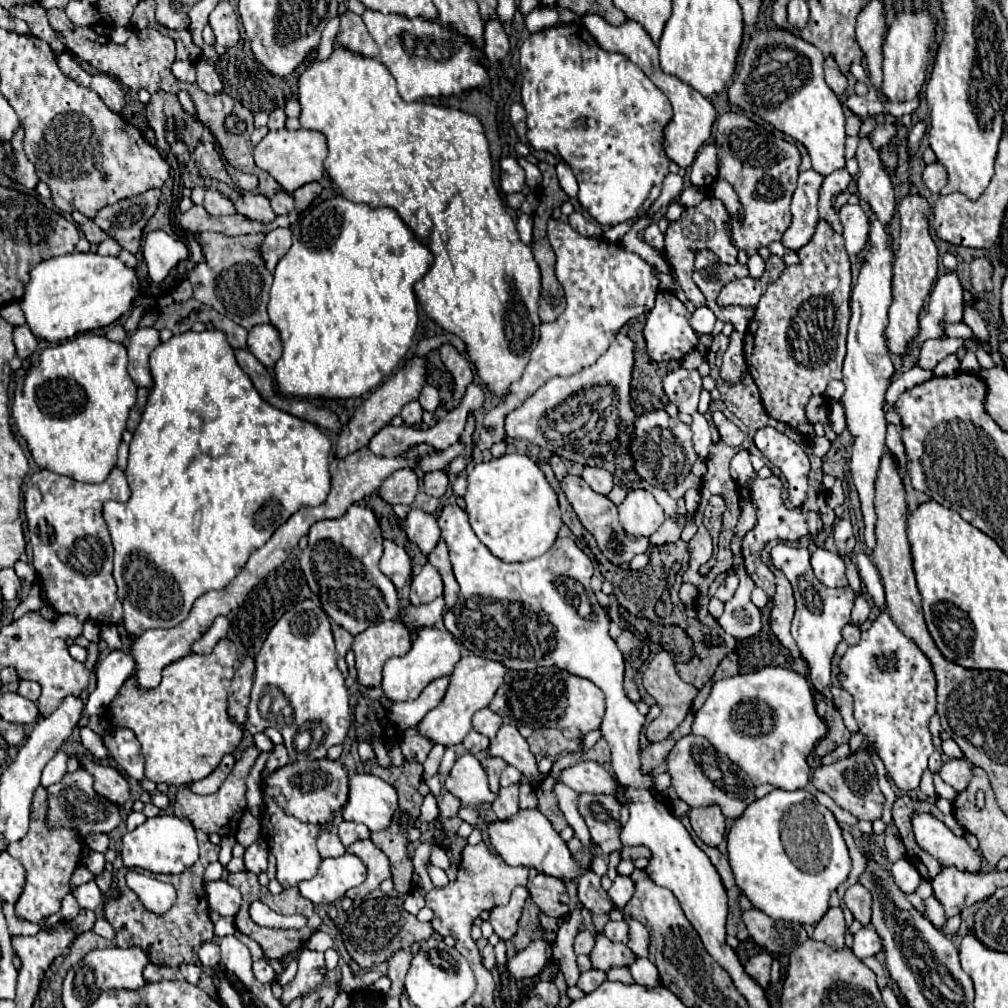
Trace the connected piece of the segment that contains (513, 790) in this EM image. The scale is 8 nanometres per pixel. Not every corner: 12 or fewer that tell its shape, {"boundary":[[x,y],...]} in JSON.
{"boundary":[[518,786],[500,788],[492,802],[496,818],[510,818],[520,810]]}

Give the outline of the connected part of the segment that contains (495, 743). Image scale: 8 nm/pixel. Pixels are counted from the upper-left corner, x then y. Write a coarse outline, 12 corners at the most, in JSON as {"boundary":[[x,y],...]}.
{"boundary":[[502,726],[490,740],[490,756],[516,766],[532,784],[538,772],[536,758],[516,726]]}

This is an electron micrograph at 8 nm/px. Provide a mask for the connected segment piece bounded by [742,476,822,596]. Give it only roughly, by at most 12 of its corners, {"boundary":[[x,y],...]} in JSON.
{"boundary":[[776,476],[750,482],[758,520],[744,536],[746,572],[768,596],[774,574],[760,560],[770,540],[822,529],[818,513],[788,510]]}

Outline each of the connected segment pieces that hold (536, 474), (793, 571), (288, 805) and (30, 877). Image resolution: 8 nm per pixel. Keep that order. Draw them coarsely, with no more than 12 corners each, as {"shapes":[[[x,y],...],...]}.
{"shapes":[[[526,454],[476,464],[470,524],[504,562],[548,552],[556,492]],[[806,548],[772,562],[794,588],[792,636],[812,686],[832,698],[830,662],[854,590],[824,586]],[[292,762],[262,778],[288,816],[330,822],[346,802],[346,766]],[[36,788],[28,834],[6,850],[26,870],[16,916],[60,912],[84,840],[46,826]]]}

